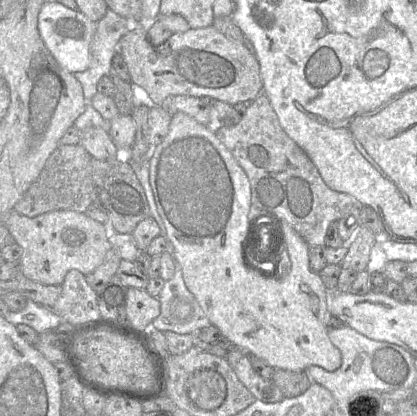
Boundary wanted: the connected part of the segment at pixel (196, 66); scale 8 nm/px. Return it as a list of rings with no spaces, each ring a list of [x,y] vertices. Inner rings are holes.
[[[135,24],[120,39],[119,52],[128,66],[130,83],[143,88],[154,105],[161,106],[169,96],[187,95],[217,99],[232,106],[240,102],[251,103],[262,94],[263,83],[255,54],[249,46],[227,37],[214,26],[173,33],[165,43],[157,47],[149,42],[147,33],[147,28]]]

